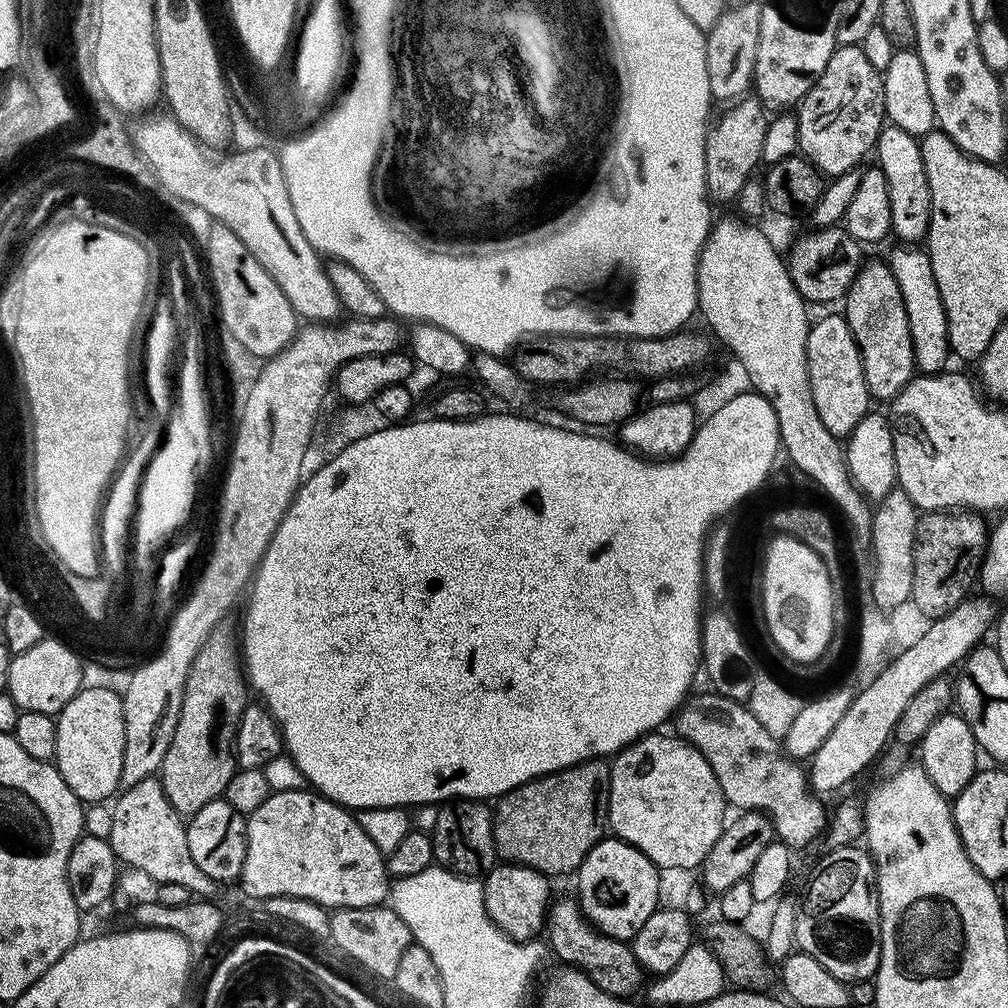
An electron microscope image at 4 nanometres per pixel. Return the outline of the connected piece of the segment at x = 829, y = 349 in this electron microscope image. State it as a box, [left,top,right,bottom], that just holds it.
[806,315,870,438]

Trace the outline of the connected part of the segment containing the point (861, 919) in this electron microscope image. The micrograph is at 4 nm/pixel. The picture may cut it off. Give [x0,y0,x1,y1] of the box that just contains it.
[795,846,880,982]

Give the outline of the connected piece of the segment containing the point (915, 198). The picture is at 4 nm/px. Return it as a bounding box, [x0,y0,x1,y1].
[874,124,932,246]

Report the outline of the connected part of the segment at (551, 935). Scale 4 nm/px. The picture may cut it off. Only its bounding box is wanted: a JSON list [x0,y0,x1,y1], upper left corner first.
[546,896,646,998]

